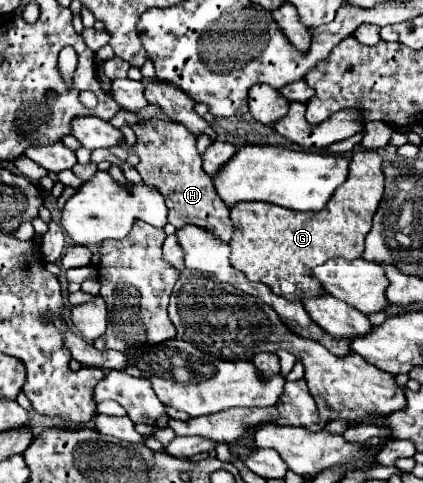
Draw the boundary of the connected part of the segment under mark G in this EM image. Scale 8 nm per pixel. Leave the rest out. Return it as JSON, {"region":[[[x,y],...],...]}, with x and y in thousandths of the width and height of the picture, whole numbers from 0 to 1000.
{"region":[[[842,315],[827,335],[823,373],[790,398],[766,439],[681,439],[652,422],[567,418],[544,431],[553,489],[544,501],[544,542],[577,563],[586,580],[619,584],[657,613],[690,621],[728,621],[766,609],[757,580],[738,571],[738,555],[780,534],[851,534],[861,522],[861,489],[879,472],[879,447],[908,402],[903,327],[889,315]]]}

